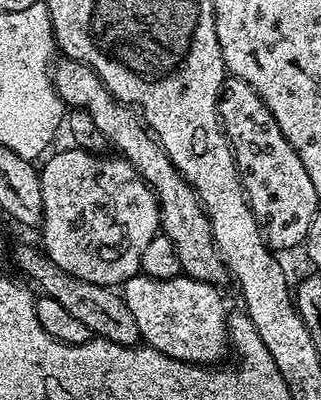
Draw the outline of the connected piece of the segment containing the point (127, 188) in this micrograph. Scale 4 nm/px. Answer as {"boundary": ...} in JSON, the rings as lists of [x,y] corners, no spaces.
{"boundary":[[[69,148],[59,154],[51,153],[41,167],[44,212],[42,213],[41,249],[52,260],[60,264],[64,272],[72,272],[80,280],[111,288],[121,287],[141,271],[140,256],[152,236],[160,233],[158,201],[154,199],[150,185],[132,168],[132,164],[121,156],[106,158],[101,153],[92,154],[86,150]]]}

